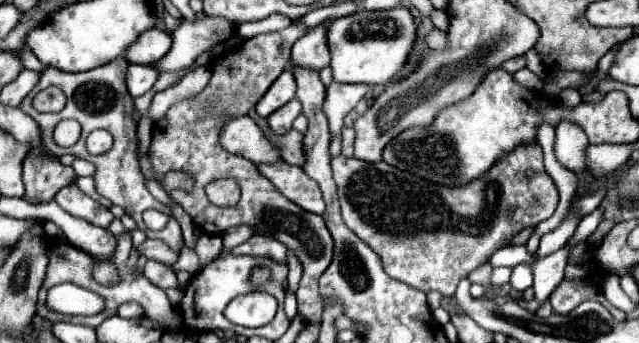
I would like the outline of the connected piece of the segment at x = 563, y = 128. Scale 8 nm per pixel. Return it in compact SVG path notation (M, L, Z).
M562 119L560 125L556 125L556 159L570 171L586 171L586 159L584 149L588 145L586 133L570 119Z

